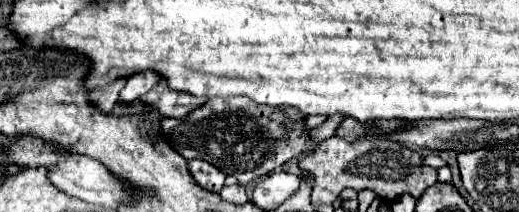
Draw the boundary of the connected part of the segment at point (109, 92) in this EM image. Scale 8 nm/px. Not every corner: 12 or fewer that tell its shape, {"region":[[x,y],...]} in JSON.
{"region":[[125,77],[89,91],[103,113],[111,113],[119,101]]}

